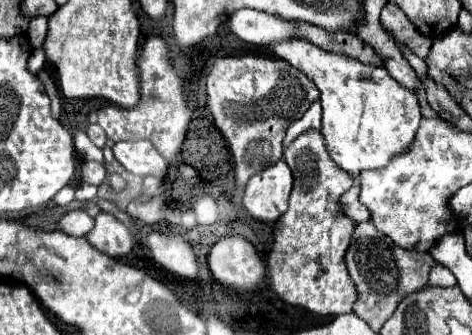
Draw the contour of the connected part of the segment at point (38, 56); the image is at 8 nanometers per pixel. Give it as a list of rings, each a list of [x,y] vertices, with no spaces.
[[[42,47],[36,49],[36,51],[32,51],[32,57],[30,57],[30,61],[28,61],[30,71],[32,71],[32,73],[38,73],[38,71],[42,69],[44,61],[46,61],[46,55],[44,55],[44,49],[42,49]]]

